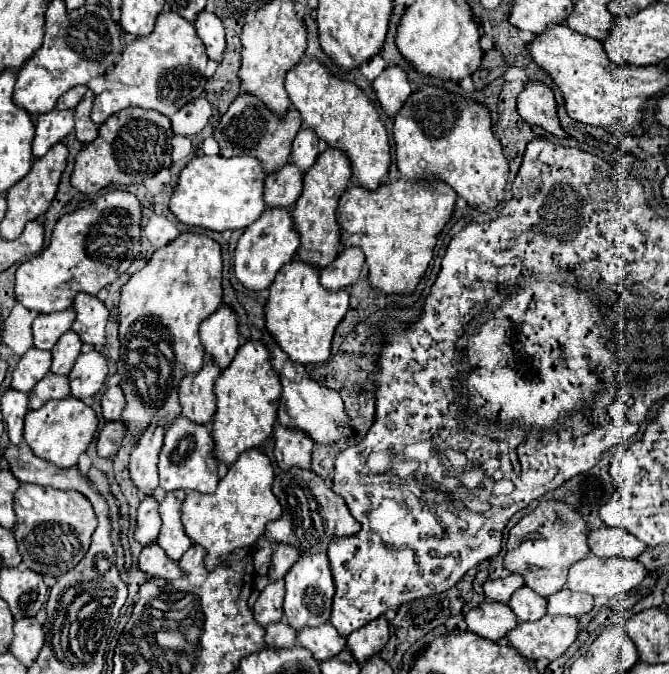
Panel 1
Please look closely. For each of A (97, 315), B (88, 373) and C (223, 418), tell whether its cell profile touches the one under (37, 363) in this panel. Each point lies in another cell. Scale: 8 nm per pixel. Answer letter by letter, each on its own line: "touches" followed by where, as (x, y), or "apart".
A: apart
B: apart
C: apart

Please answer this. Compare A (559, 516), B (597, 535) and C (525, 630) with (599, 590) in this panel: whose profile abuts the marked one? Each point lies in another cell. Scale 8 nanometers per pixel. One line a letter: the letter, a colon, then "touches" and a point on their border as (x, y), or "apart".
A: touches (571, 565)
B: touches (612, 556)
C: apart

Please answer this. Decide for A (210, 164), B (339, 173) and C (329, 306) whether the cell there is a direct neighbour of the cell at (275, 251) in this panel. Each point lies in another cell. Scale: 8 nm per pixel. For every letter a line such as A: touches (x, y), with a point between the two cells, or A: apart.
A: touches (254, 220)
B: touches (295, 232)
C: touches (279, 271)

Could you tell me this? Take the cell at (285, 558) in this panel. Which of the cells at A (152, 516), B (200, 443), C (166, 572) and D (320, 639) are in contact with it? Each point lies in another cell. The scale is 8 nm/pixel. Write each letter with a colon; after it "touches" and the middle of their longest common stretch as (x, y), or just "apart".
A: apart
B: apart
C: apart
D: apart

